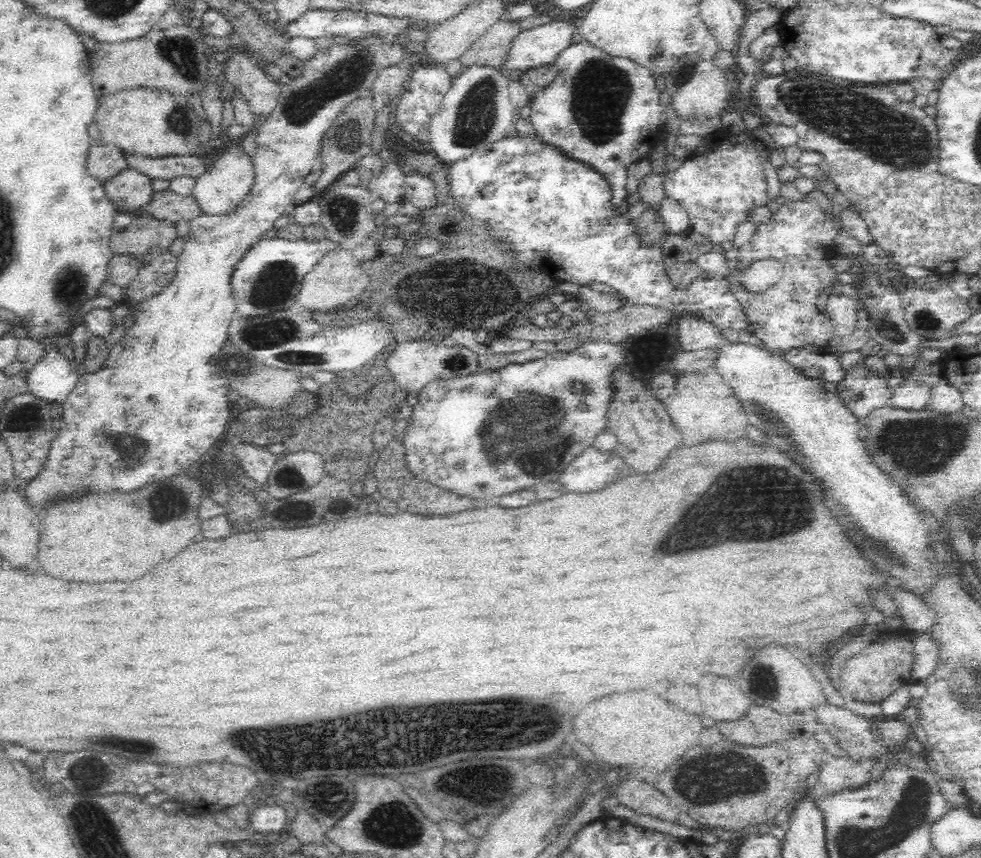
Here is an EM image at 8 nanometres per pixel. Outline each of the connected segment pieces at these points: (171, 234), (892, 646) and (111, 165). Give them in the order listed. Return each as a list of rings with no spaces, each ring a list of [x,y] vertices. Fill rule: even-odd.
[[[140,214],[124,230],[113,233],[109,247],[115,255],[131,254],[140,259],[152,246],[166,249],[176,238],[175,224]]]
[[[900,634],[894,640],[884,640],[884,642],[876,642],[870,646],[864,646],[862,652],[858,652],[856,656],[852,656],[840,674],[840,682],[842,688],[846,692],[852,694],[852,698],[860,700],[860,702],[879,703],[888,695],[893,694],[898,687],[909,683],[911,679],[913,648],[912,638],[908,634]],[[854,676],[854,678],[850,678]]]
[[[113,144],[91,146],[88,150],[88,173],[102,184],[129,169],[123,151]]]

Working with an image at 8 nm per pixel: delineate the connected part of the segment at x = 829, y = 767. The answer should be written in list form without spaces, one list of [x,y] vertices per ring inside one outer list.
[[[848,758],[822,765],[818,787],[824,795],[836,795],[840,791],[859,789],[872,781],[869,767]]]

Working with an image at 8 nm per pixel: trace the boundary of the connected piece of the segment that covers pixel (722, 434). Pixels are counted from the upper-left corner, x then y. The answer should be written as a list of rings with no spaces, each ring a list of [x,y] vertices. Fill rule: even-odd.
[[[715,366],[679,374],[673,393],[664,399],[670,419],[680,430],[686,446],[696,446],[708,440],[728,440],[728,436],[734,440],[734,436],[744,434],[748,420],[740,404],[733,388],[726,384]]]

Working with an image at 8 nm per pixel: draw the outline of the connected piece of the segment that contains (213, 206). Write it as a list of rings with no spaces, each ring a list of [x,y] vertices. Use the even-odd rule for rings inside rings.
[[[238,142],[221,143],[220,153],[221,157],[215,166],[208,166],[207,170],[196,179],[193,188],[193,198],[198,202],[202,212],[210,216],[232,213],[248,195],[255,179],[252,159],[244,154]]]

